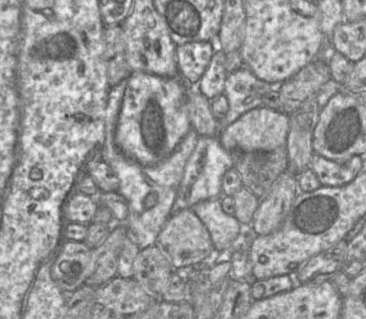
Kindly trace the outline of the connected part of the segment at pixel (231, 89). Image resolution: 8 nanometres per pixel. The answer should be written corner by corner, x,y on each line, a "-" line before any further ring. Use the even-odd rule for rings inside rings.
240,68
228,74
223,95
227,98
229,109
226,115
218,120
220,130
247,111
262,106
262,96
277,86
257,78
248,68

